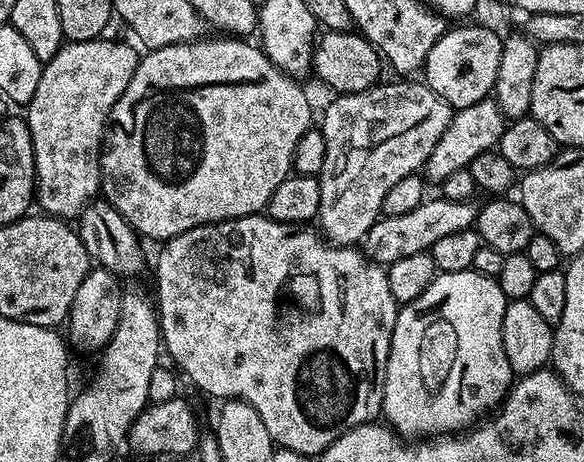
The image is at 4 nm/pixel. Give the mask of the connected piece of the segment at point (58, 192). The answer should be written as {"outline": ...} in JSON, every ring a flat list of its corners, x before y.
{"outline":[[107,38,64,42,63,48,43,65,37,93,33,93,33,101,25,105,25,118,35,157,35,199,46,214,57,219,78,220,85,208,96,202,104,180,99,157,103,150,105,128,111,118,113,105,117,105,121,93,125,93,141,58,140,52,135,52,129,44]]}

